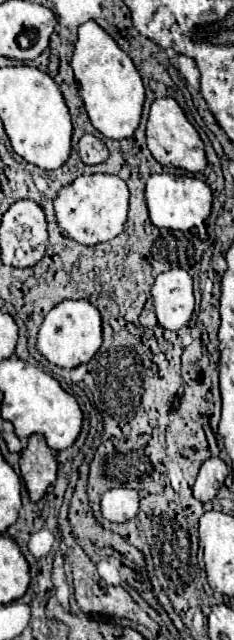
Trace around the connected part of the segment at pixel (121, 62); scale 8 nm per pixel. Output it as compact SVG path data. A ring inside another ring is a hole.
M90 20L78 28L72 68L92 126L100 130L106 138L130 138L138 128L144 104L144 82L132 58L104 28Z

